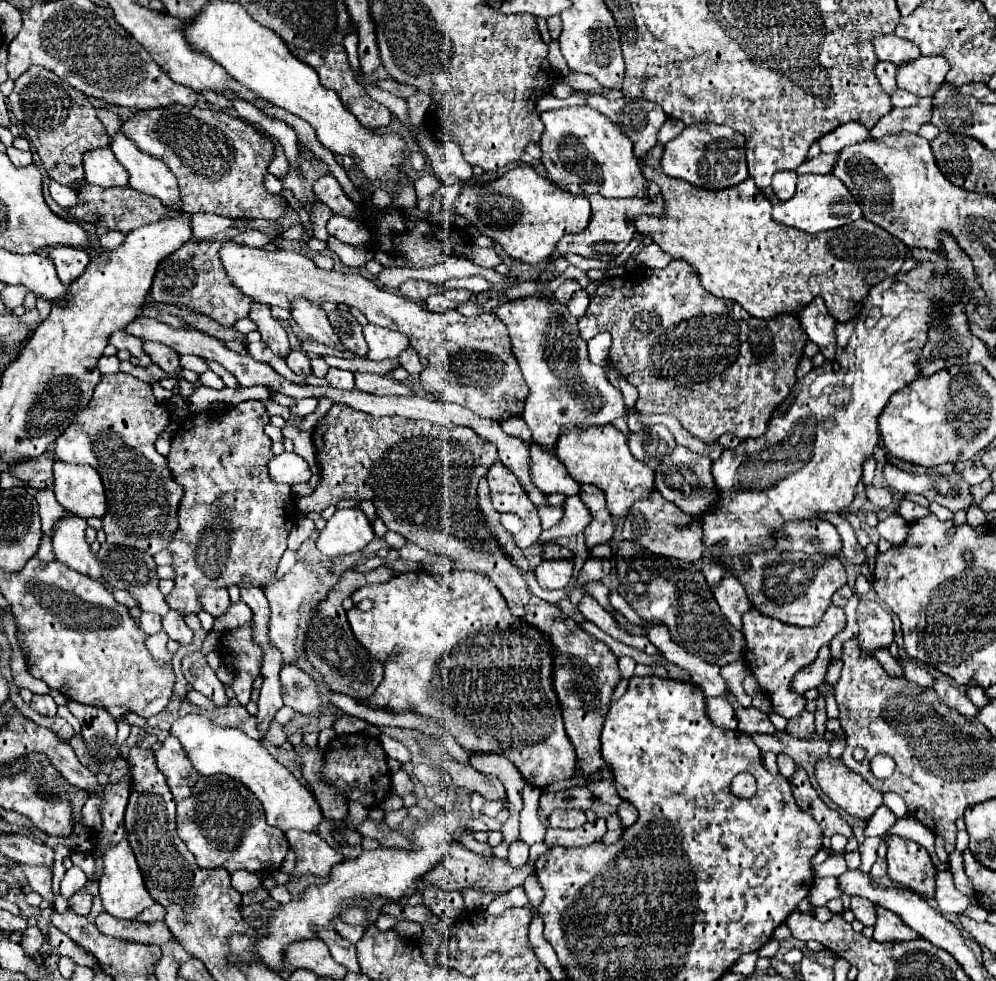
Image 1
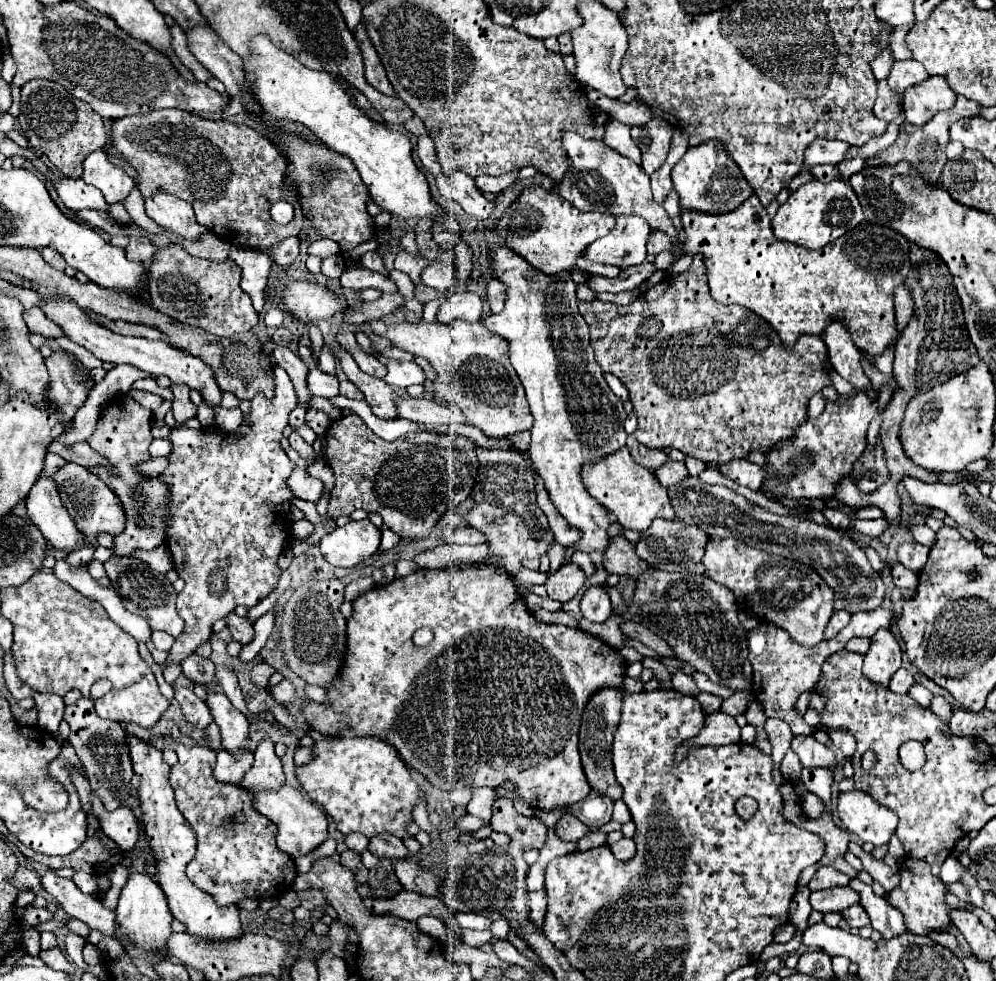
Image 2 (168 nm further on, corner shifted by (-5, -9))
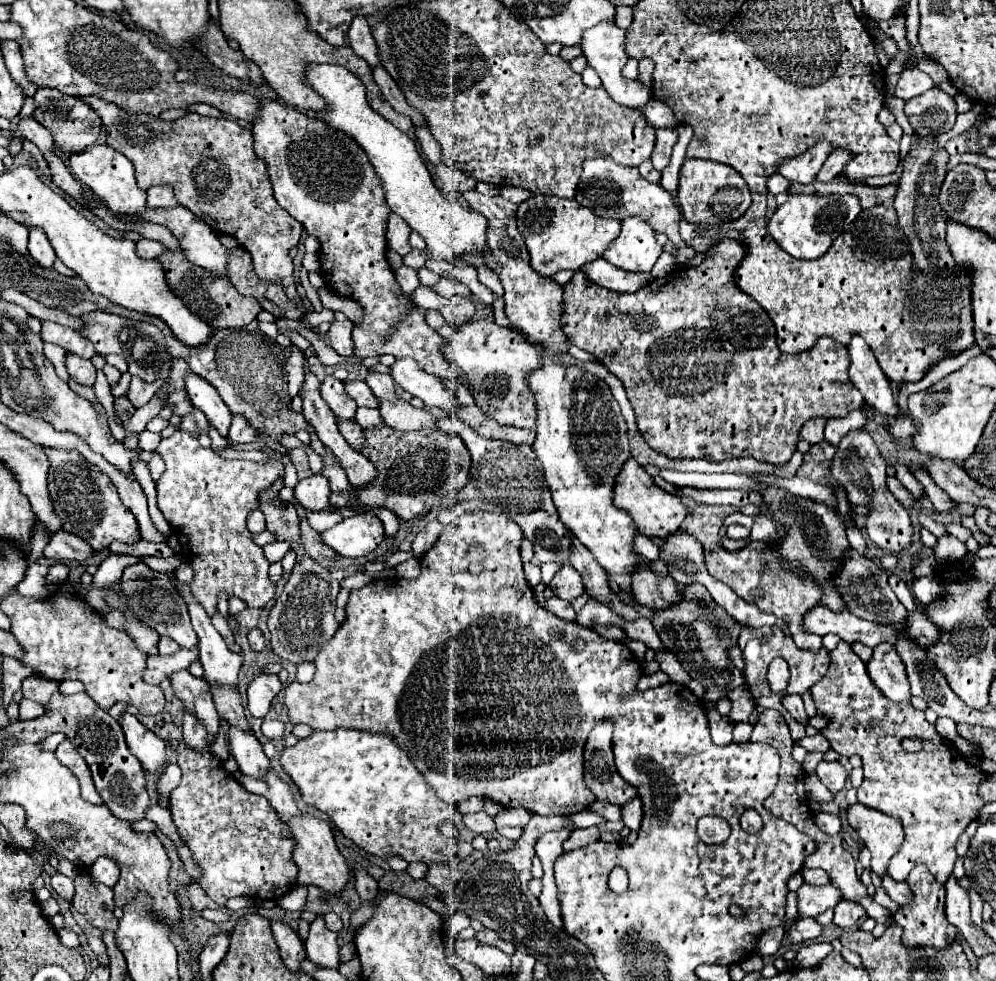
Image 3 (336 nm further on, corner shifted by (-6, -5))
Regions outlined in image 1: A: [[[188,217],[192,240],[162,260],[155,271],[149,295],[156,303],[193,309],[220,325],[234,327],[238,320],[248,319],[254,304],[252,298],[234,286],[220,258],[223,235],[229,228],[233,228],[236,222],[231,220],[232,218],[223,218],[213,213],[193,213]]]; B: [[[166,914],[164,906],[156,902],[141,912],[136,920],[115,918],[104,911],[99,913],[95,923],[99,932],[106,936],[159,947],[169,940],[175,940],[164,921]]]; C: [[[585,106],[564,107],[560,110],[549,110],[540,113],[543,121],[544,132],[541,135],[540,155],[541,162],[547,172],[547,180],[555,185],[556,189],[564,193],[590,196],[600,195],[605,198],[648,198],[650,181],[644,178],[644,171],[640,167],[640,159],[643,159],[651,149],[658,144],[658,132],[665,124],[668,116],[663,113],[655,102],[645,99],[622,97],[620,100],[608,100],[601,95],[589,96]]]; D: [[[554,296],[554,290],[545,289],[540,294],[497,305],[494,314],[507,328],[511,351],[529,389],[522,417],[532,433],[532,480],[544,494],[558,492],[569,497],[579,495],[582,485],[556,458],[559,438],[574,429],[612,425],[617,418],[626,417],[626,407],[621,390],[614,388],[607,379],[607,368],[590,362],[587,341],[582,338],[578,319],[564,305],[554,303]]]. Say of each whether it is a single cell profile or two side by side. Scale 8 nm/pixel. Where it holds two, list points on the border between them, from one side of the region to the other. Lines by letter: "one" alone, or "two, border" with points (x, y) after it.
A: two, border (222, 238), (206, 240), (191, 240)
B: two, border (136, 920), (149, 923), (157, 919), (163, 920)
C: two, border (587, 105), (606, 115), (630, 140), (633, 152), (640, 158)
D: two, border (530, 443), (537, 443), (555, 455)

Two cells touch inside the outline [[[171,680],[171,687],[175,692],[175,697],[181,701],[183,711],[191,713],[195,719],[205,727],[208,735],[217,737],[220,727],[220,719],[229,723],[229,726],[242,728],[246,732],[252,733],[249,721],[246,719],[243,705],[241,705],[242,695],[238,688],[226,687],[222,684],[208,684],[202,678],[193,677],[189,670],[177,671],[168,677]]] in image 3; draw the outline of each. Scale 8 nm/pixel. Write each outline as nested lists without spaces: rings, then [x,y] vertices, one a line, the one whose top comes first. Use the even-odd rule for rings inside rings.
[[[189,670],[177,671],[168,677],[175,697],[181,701],[183,711],[191,713],[205,727],[208,735],[217,737],[220,718],[214,706],[210,684],[202,678],[193,677]]]
[[[210,684],[210,692],[213,695],[214,706],[217,708],[219,718],[227,721],[229,726],[242,728],[252,733],[249,721],[246,719],[242,695],[238,688],[226,687],[222,684]]]

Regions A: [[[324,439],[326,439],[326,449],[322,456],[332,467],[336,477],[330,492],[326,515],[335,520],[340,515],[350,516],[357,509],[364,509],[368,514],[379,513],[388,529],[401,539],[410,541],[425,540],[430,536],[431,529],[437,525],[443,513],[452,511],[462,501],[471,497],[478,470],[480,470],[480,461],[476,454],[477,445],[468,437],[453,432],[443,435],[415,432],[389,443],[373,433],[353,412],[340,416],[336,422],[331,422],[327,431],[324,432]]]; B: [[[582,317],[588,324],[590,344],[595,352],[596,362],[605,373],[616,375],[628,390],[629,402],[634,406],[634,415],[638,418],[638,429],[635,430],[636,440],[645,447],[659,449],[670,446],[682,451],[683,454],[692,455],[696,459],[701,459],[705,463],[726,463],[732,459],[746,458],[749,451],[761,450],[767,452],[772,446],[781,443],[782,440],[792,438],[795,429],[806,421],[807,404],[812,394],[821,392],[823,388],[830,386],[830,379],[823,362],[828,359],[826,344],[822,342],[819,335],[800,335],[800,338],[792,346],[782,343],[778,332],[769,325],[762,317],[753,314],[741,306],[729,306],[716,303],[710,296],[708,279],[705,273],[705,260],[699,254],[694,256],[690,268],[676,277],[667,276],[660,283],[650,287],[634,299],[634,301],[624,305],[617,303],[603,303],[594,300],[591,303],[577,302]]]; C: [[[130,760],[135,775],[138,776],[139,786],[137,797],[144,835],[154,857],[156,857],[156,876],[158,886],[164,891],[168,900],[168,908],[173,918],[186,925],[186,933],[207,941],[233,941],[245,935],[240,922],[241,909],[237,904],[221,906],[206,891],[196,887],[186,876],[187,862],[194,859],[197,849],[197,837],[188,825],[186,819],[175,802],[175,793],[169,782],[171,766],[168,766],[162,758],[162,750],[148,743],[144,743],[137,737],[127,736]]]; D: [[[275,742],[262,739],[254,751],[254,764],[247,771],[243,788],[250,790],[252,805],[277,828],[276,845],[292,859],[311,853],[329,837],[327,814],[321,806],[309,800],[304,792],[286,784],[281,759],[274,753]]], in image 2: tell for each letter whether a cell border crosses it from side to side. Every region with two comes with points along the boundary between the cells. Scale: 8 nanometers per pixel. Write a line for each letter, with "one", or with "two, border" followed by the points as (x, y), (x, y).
A: one
B: one
C: one
D: two, border (285, 782), (277, 788), (264, 787), (250, 791)

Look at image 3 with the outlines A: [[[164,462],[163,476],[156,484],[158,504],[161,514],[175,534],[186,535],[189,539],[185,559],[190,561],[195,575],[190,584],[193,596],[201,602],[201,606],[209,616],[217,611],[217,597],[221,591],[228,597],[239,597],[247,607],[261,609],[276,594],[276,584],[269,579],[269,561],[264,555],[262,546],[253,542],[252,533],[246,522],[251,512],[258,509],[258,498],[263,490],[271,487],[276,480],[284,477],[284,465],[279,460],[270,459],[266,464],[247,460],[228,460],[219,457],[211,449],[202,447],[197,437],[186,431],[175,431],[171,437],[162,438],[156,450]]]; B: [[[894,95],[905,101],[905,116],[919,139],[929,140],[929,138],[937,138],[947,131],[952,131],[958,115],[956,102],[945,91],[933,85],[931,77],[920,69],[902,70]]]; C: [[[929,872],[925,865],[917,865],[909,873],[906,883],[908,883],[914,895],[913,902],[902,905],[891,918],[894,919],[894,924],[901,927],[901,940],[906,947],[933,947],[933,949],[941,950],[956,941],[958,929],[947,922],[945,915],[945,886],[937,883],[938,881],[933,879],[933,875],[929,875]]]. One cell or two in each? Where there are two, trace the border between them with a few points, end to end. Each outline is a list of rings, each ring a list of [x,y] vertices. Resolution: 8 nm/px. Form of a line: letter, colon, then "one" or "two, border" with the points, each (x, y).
A: one
B: two, border (933, 85), (924, 92), (905, 101)
C: one

